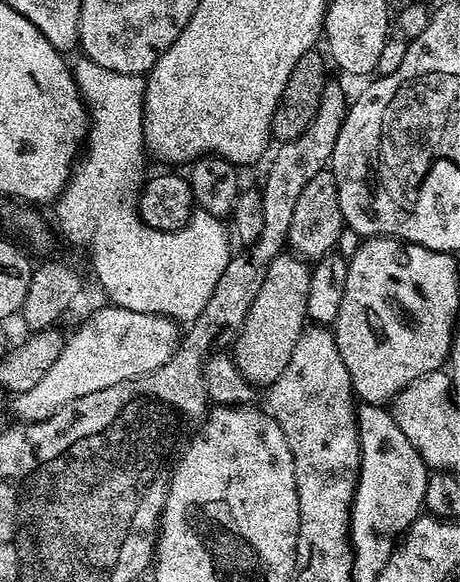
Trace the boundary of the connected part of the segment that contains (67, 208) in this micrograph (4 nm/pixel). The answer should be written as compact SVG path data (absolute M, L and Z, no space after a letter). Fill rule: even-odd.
M83 57L77 58L77 63L73 62L71 64L72 75L76 79L76 84L78 85L78 89L80 90L80 95L84 99L84 105L88 108L88 137L82 148L82 154L77 158L73 168L72 168L72 176L68 179L68 183L64 187L64 190L61 191L59 197L54 201L54 208L56 207L56 223L55 226L58 228L60 226L60 231L65 235L66 238L69 239L72 243L81 243L82 246L88 247L88 251L92 254L92 271L96 274L96 279L100 282L100 287L102 290L108 294L107 302L109 304L125 307L126 309L134 309L138 313L150 313L151 315L165 315L168 319L174 319L177 321L191 321L198 317L198 313L202 313L202 309L206 309L206 301L210 301L210 293L214 293L214 285L218 285L218 277L222 277L222 269L226 269L226 265L228 264L228 260L230 258L230 250L228 251L228 239L230 240L230 231L226 226L224 219L219 219L218 217L214 217L210 213L206 213L205 211L201 211L199 209L193 210L192 216L190 217L190 221L186 226L182 229L178 229L177 231L159 231L158 229L150 229L150 225L146 225L142 221L142 217L140 216L140 208L138 206L138 196L140 193L140 188L142 186L142 178L140 179L140 158L145 158L146 148L144 146L144 94L146 93L146 85L148 84L147 78L143 75L131 75L130 73L114 73L114 69L106 69L102 65L98 65L95 61L90 61L89 59L85 59Z

